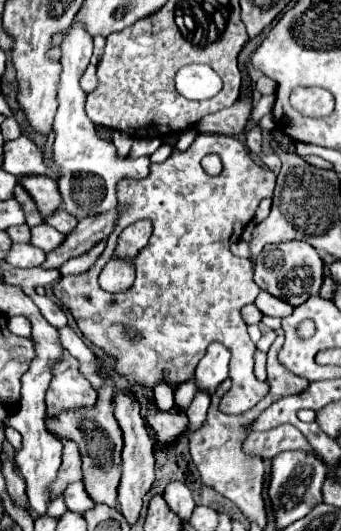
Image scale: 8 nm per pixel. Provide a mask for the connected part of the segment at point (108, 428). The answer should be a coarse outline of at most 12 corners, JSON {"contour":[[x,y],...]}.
{"contour":[[98,361],[102,389],[90,409],[48,417],[46,429],[78,443],[84,487],[118,507],[122,429],[114,379]]}

